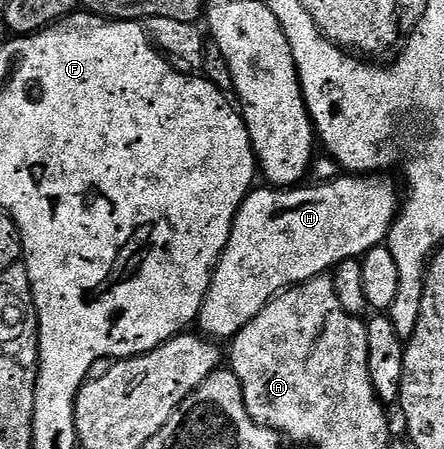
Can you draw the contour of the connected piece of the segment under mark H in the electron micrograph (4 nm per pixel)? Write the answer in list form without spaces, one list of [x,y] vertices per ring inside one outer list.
[[[344,174],[327,183],[313,183],[313,188],[253,187],[234,218],[228,244],[220,255],[220,262],[200,307],[199,331],[216,342],[231,341],[280,293],[315,276],[331,273],[344,261],[363,257],[371,248],[381,247],[387,241],[392,221],[396,219],[398,196],[396,200],[395,190],[380,179],[384,178],[376,174]]]

